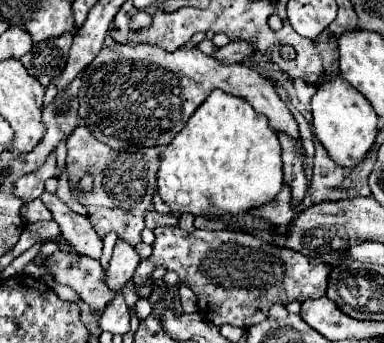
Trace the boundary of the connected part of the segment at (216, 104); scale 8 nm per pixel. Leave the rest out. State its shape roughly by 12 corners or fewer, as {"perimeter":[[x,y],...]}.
{"perimeter":[[212,91],[166,147],[170,211],[244,213],[282,189],[268,119]]}

